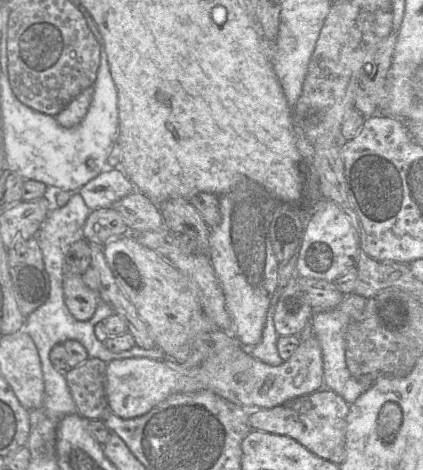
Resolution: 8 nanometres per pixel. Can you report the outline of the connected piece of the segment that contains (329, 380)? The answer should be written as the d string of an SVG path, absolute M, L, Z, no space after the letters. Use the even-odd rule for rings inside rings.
M353 293L344 295L342 301L335 308L327 311L314 311L311 323L314 330L314 336L319 341L324 373L324 387L333 391L349 405L353 404L356 399L367 391L371 384L361 383L356 380L349 372L345 362L345 333L350 322L360 318L367 299Z

